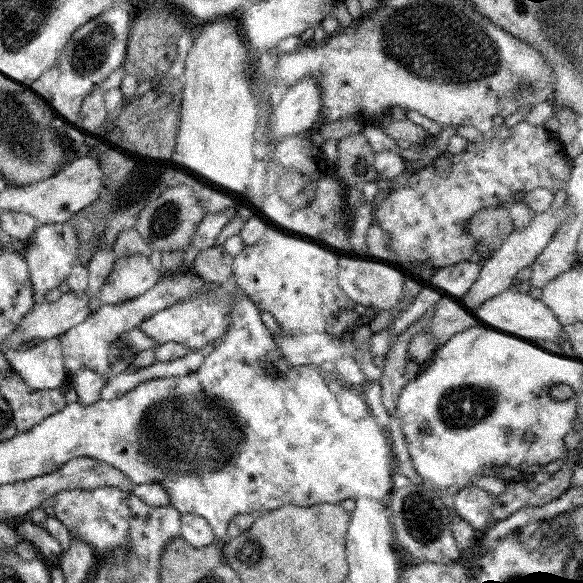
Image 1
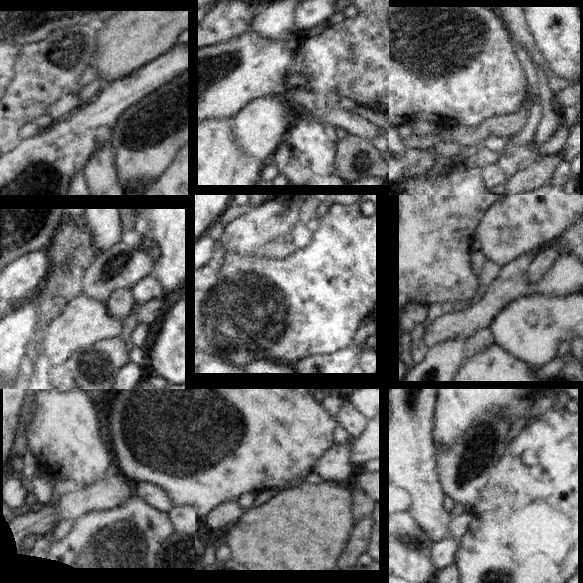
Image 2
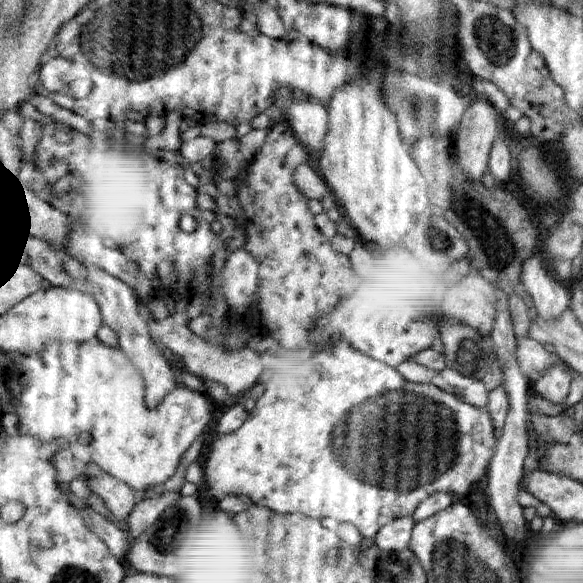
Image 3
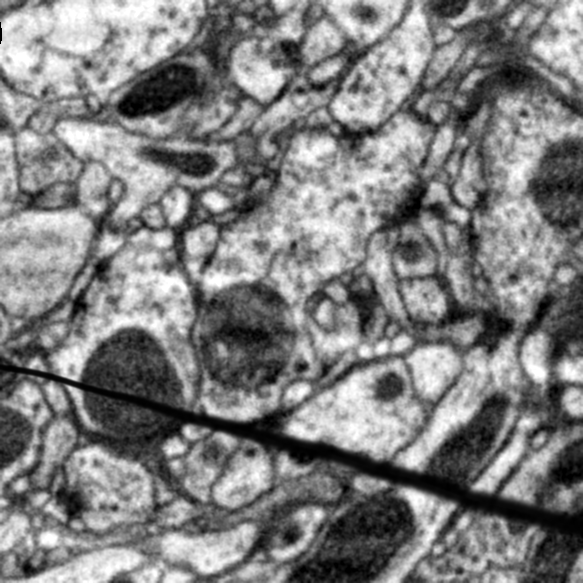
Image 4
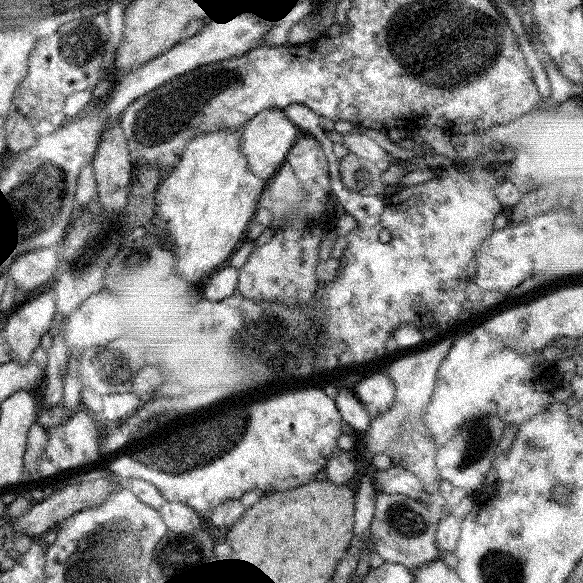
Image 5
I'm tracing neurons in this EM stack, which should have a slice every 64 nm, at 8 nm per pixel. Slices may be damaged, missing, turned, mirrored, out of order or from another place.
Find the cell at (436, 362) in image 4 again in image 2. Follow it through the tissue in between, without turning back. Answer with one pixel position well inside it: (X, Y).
(259, 129)

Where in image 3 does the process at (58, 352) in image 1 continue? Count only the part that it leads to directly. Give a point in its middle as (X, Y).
(554, 386)

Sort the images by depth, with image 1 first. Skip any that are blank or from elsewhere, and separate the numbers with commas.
1, 3, 5, 2, 4

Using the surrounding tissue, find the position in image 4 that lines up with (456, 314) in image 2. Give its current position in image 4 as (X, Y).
(275, 142)

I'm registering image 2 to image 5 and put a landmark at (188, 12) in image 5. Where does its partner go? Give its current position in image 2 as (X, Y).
(181, 19)

